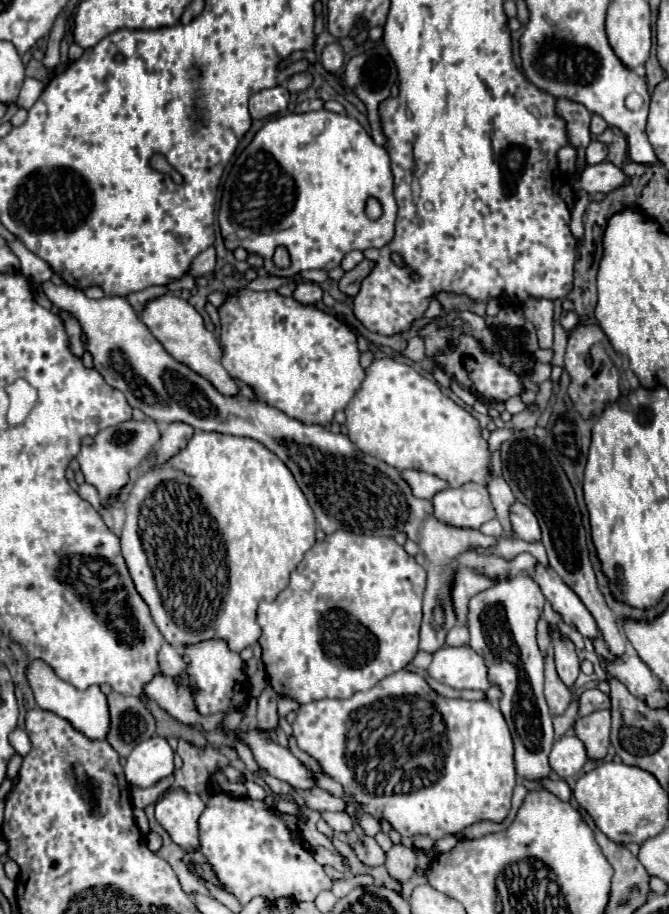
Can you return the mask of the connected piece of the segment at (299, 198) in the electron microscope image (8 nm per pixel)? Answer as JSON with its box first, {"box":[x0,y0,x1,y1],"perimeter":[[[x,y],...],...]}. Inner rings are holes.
{"box":[218,111,396,277],"perimeter":[[[332,111],[288,113],[270,119],[252,139],[252,143],[236,157],[232,171],[224,183],[222,205],[218,223],[228,249],[244,247],[248,253],[264,257],[264,267],[270,275],[290,277],[306,269],[334,269],[340,265],[348,251],[370,247],[384,247],[395,234],[396,201],[392,193],[392,171],[388,151],[372,141],[364,127],[346,115]],[[374,197],[382,203],[382,217],[370,221],[366,217],[366,201]],[[286,245],[290,253],[290,267],[280,269],[274,265],[274,249]]]}

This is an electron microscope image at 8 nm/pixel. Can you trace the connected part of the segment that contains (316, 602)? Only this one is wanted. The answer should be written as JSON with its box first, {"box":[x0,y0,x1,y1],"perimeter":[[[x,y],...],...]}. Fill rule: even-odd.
{"box":[258,531,424,703],"perimeter":[[[348,531],[326,535],[304,555],[290,577],[290,585],[274,601],[262,601],[258,607],[258,625],[262,629],[258,643],[270,685],[298,703],[326,697],[348,699],[358,691],[372,689],[384,677],[404,669],[416,655],[424,589],[424,567],[394,539]]]}

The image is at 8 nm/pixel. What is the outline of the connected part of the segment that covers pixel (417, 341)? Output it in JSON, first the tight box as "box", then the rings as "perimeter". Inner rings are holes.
{"box":[403,337,425,362],"perimeter":[[[413,337],[408,340],[408,345],[410,349],[405,349],[403,351],[403,356],[415,361],[420,362],[425,357],[425,349],[423,339],[420,337]]]}

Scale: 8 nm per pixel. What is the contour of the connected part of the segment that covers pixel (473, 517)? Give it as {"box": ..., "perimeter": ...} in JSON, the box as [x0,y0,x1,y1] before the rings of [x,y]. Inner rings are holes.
{"box":[434,483,496,529],"perimeter":[[[466,483],[462,487],[450,487],[434,495],[434,515],[456,527],[480,529],[486,521],[496,517],[488,489],[480,483]]]}

